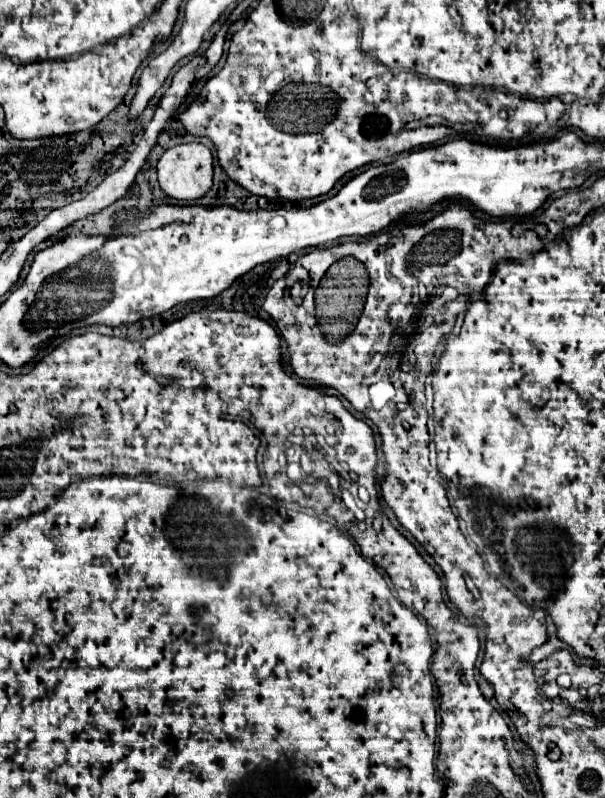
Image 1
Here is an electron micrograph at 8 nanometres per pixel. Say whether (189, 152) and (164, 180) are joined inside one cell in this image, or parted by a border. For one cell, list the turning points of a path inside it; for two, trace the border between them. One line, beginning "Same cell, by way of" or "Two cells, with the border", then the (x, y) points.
Same cell, by way of (184, 163)

